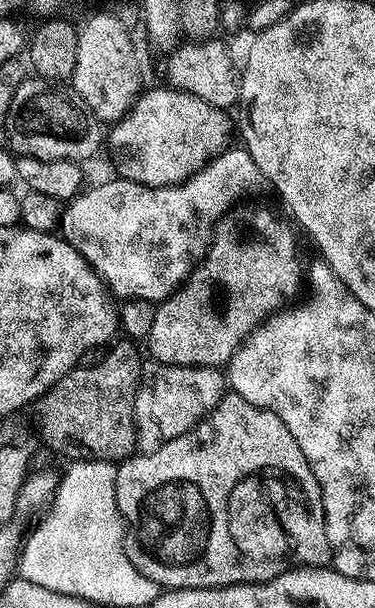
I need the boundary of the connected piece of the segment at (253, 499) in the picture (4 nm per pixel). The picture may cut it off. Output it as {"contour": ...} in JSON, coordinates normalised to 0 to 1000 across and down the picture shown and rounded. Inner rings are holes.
{"contour":[[[619,645],[603,646],[589,663],[520,704],[488,711],[488,717],[467,717],[467,724],[445,724],[445,730],[435,730],[424,743],[365,743],[352,753],[320,762],[307,783],[307,809],[323,854],[333,857],[339,914],[349,928],[360,928],[360,934],[371,934],[371,941],[381,941],[381,947],[392,947],[392,954],[411,957],[421,967],[560,970],[576,964],[632,964],[640,957],[717,957],[771,938],[867,934],[888,923],[888,903],[877,900],[867,873],[856,804],[840,789],[840,776],[829,776],[829,763],[819,763],[819,750],[808,750],[808,737],[787,730],[787,717],[776,717],[765,697],[755,697],[755,691],[744,691],[733,678],[691,671]]]}

